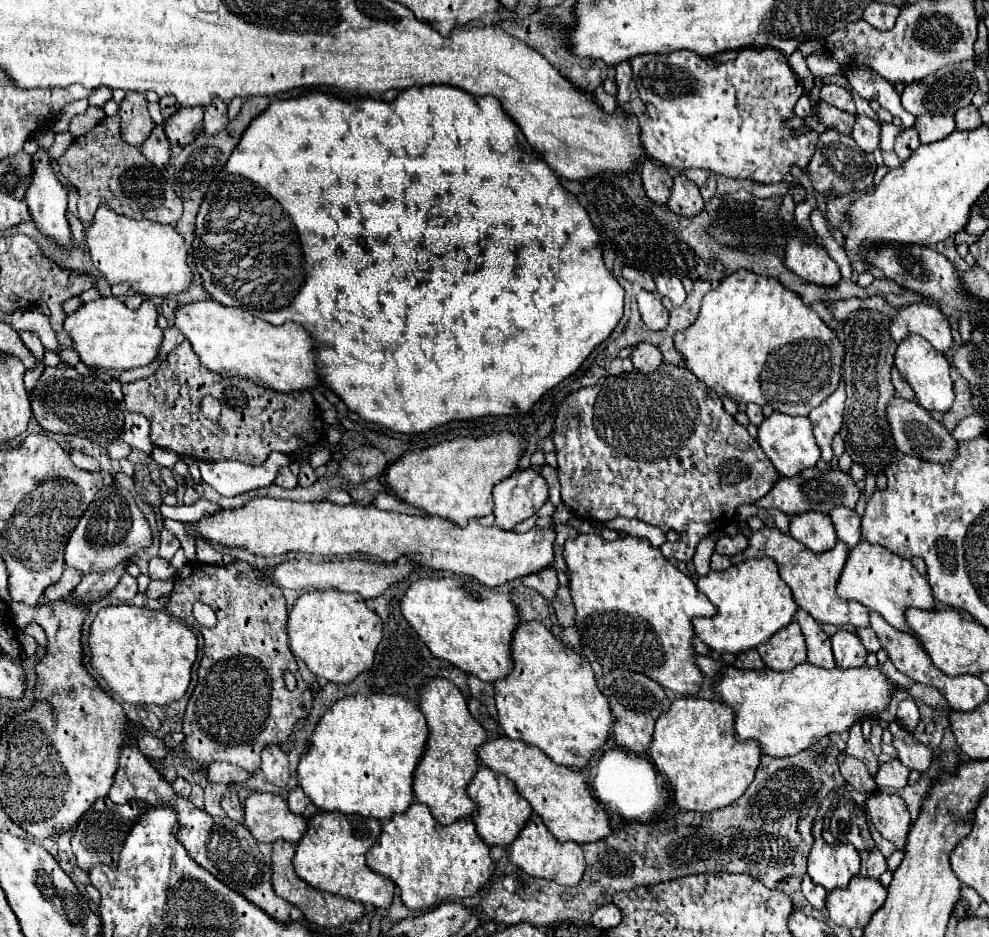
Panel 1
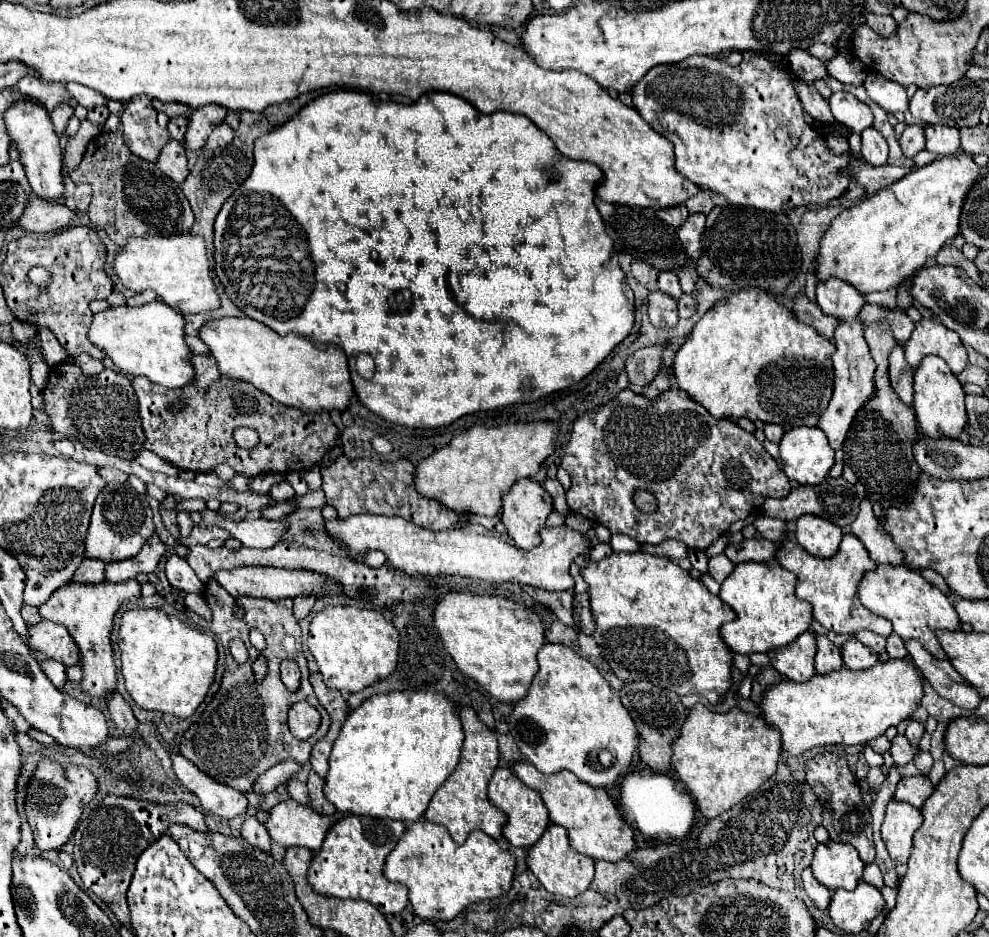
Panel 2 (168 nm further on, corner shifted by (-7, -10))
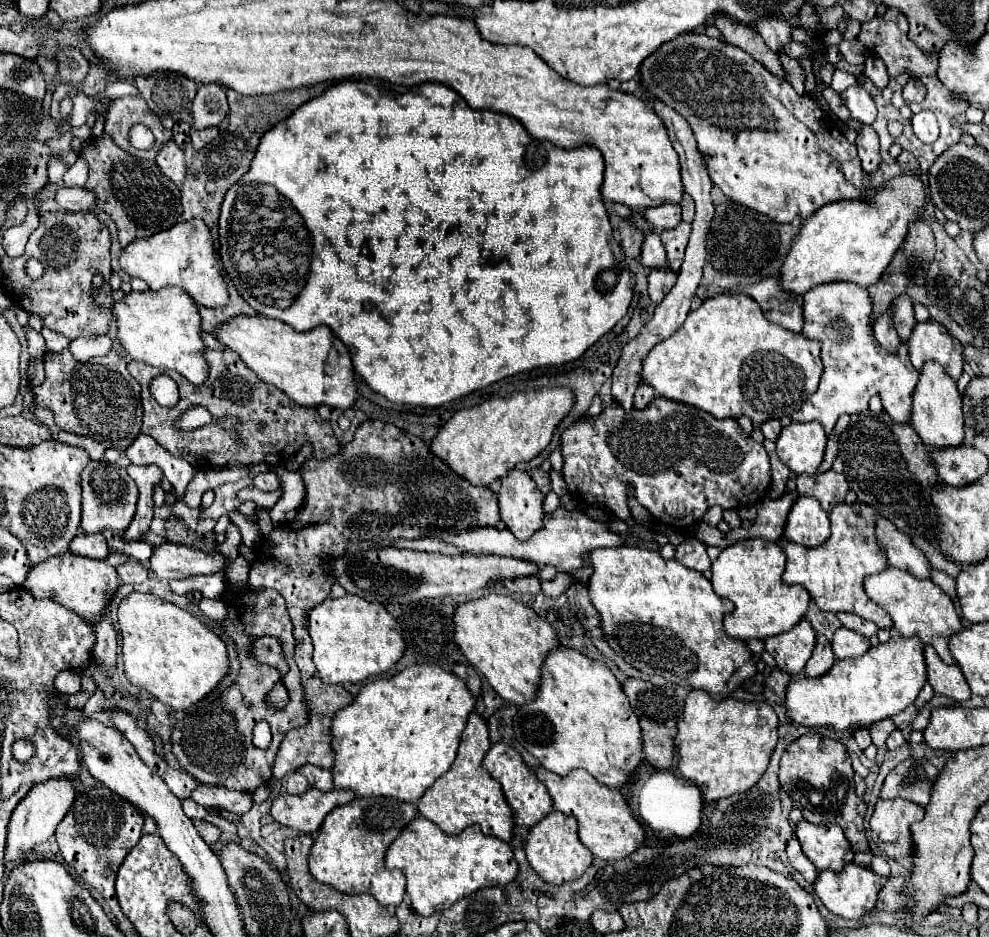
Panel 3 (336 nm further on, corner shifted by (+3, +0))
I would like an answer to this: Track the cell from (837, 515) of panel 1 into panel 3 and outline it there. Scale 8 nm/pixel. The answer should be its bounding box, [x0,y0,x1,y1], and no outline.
[874,514,930,578]

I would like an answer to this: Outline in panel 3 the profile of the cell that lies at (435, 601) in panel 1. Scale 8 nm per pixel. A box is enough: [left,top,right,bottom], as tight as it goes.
[452,592,558,706]

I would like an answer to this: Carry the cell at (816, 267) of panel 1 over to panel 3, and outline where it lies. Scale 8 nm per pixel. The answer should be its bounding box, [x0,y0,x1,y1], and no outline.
[792,282,918,432]

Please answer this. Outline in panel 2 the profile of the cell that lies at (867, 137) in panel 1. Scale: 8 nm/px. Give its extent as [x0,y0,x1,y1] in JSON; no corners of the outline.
[860,128,888,166]

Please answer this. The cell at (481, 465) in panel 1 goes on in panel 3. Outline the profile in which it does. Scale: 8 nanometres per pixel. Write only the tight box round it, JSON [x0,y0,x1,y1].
[430,388,574,486]

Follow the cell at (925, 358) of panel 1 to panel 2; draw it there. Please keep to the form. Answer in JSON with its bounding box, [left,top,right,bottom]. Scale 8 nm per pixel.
[914,356,966,438]

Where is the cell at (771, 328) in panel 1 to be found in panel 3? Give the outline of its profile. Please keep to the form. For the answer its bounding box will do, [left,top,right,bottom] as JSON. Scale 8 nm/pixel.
[642,294,822,424]

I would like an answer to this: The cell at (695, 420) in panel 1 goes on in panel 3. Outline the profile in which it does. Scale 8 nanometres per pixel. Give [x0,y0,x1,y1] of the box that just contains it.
[560,396,772,530]

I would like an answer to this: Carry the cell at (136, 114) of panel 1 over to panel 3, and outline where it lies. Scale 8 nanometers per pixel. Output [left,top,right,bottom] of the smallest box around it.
[104,96,172,160]

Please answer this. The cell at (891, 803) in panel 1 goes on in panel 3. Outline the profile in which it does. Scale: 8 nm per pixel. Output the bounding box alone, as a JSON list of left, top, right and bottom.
[870,800,924,858]

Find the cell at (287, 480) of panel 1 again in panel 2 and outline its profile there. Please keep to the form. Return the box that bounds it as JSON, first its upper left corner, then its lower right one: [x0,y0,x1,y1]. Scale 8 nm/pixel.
[268,480,294,502]

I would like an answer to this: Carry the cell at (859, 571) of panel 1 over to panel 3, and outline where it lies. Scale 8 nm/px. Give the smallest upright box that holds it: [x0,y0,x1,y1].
[864,566,962,664]

